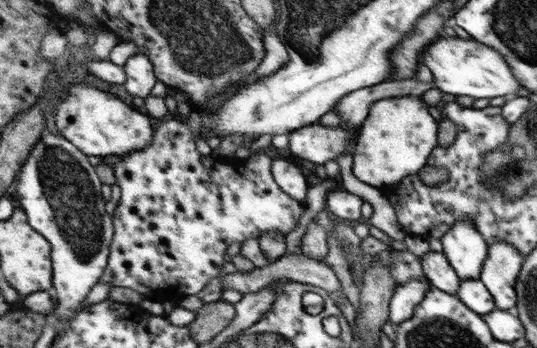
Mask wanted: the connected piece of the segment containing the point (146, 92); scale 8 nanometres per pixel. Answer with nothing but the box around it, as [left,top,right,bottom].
[124,51,160,98]

